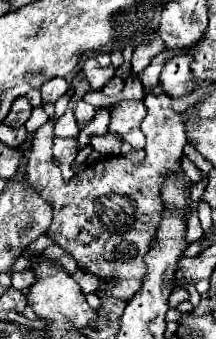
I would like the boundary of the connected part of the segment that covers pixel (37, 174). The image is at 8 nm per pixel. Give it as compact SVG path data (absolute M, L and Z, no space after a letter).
M146 94L144 104L148 108L146 118L142 120L142 132L146 134L146 158L140 164L134 164L124 156L106 156L88 164L72 180L64 182L58 166L52 162L54 122L46 122L38 128L28 154L26 176L40 196L54 206L54 218L48 234L74 256L78 268L96 274L100 280L144 278L144 256L150 252L164 216L160 190L166 182L166 166L176 166L176 176L188 184L184 220L188 220L192 212L190 190L194 184L180 168L182 142L186 140L182 118L172 110L166 94Z

